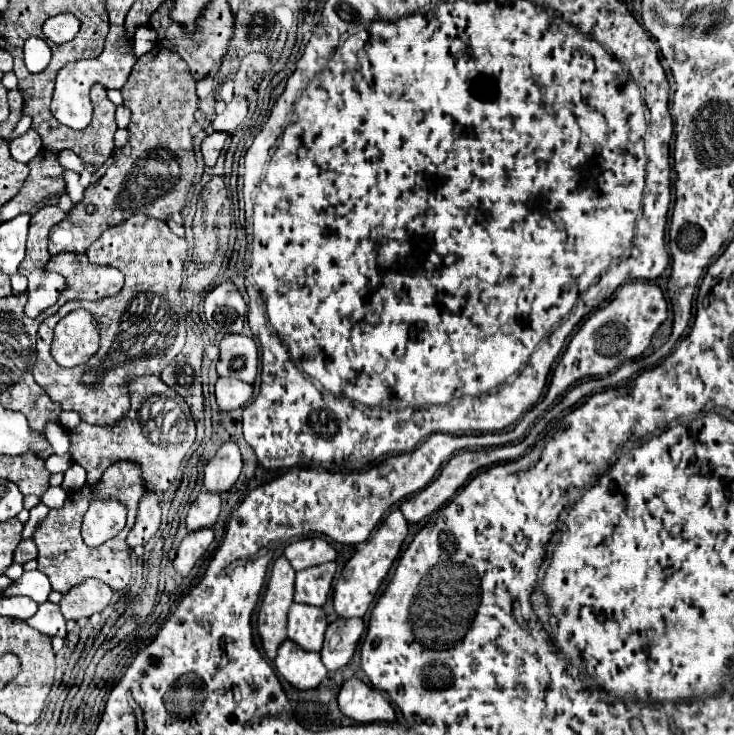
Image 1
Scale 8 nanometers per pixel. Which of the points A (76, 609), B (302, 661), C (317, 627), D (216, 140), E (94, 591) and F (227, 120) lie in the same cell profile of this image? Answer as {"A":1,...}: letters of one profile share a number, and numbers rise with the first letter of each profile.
{"A":1,"B":2,"C":3,"D":4,"E":1,"F":5}

